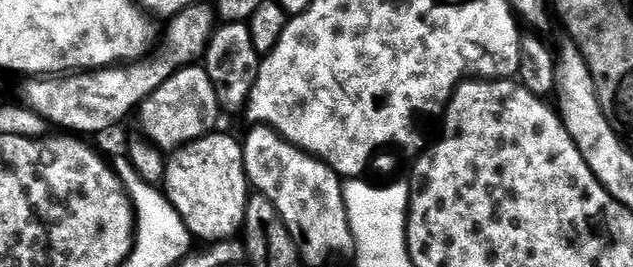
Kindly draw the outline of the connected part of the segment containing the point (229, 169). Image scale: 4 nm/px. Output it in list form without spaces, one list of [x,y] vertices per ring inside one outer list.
[[[212,133],[170,152],[162,186],[196,240],[219,243],[243,230],[249,184],[243,160],[243,145],[231,135]]]

